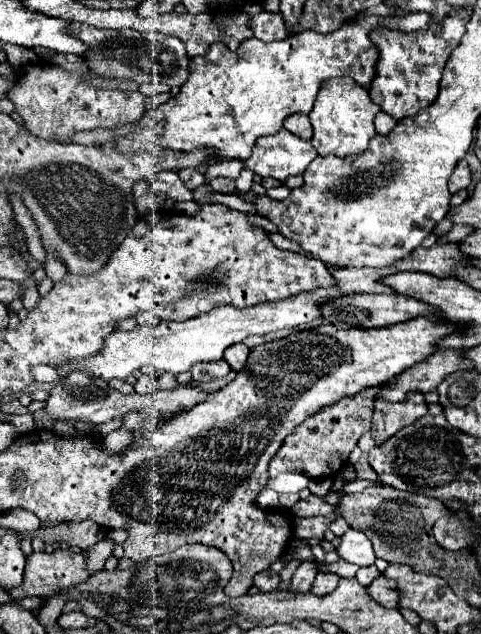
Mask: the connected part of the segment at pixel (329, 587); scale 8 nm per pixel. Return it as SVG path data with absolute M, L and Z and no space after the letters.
M318 572L314 582L312 582L312 588L310 592L316 594L316 596L324 596L328 592L332 592L338 584L338 576L336 574L328 574L328 572Z

